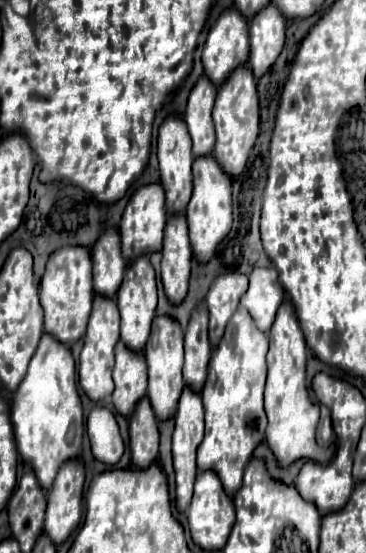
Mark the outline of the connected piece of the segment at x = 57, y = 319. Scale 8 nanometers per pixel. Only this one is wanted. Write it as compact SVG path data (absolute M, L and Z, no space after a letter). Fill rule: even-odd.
M66 245L54 251L46 263L46 271L40 281L40 305L44 309L44 331L54 335L62 343L78 341L88 323L92 309L92 261L88 247Z

